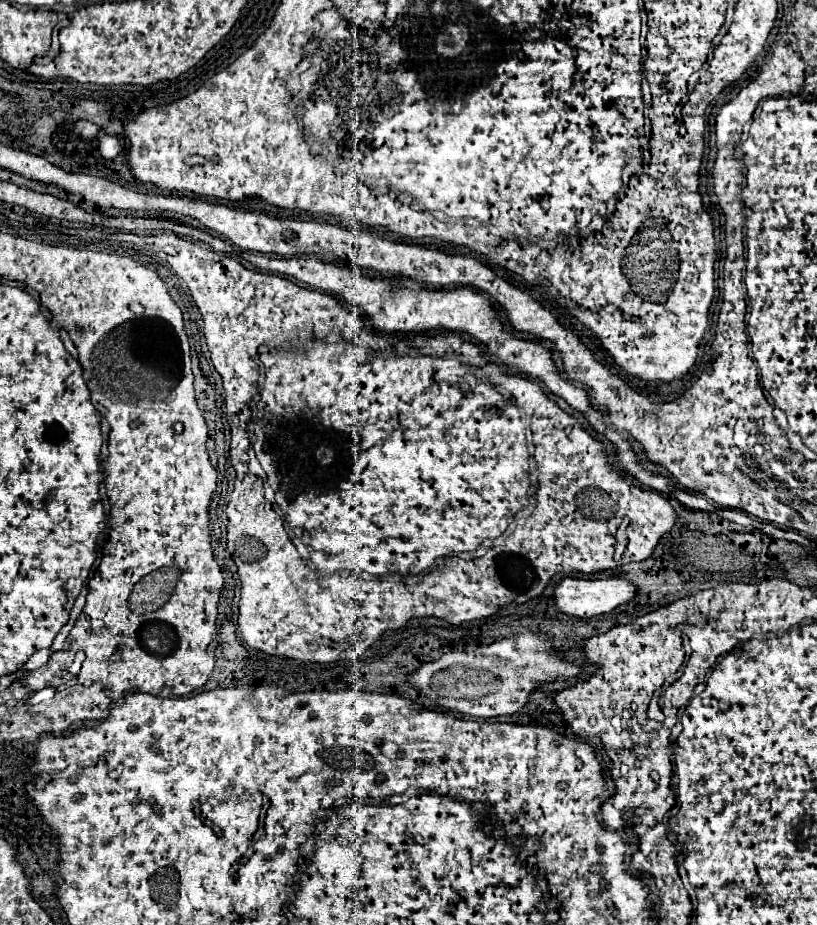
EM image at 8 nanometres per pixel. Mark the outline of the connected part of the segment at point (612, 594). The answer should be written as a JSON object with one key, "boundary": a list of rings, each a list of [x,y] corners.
{"boundary":[[[620,577],[610,579],[562,579],[556,589],[556,607],[574,617],[598,617],[628,603],[636,587]]]}

